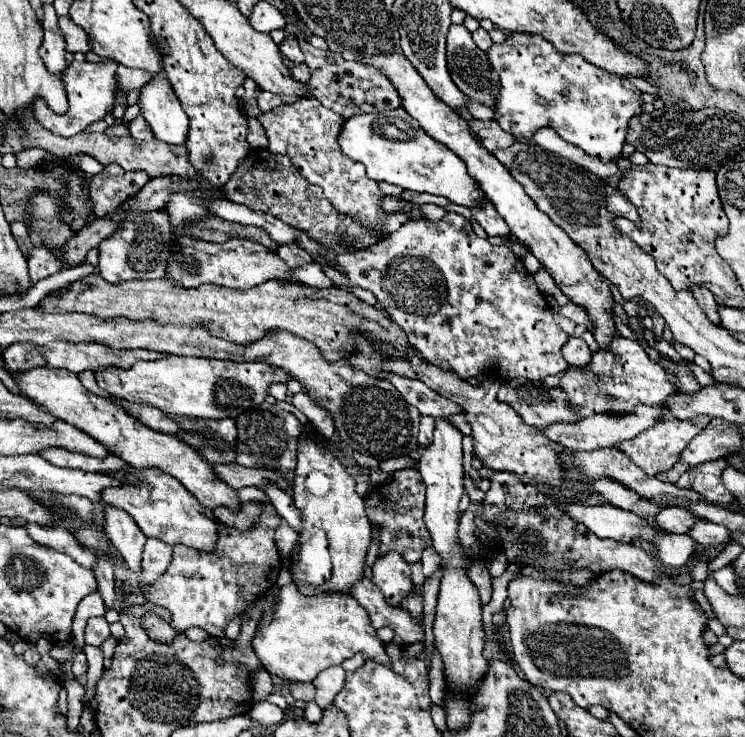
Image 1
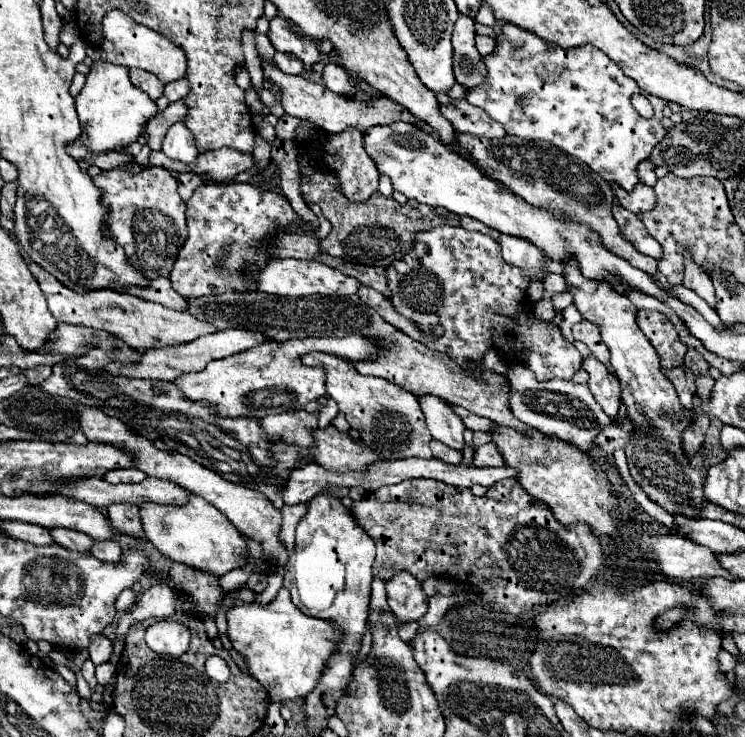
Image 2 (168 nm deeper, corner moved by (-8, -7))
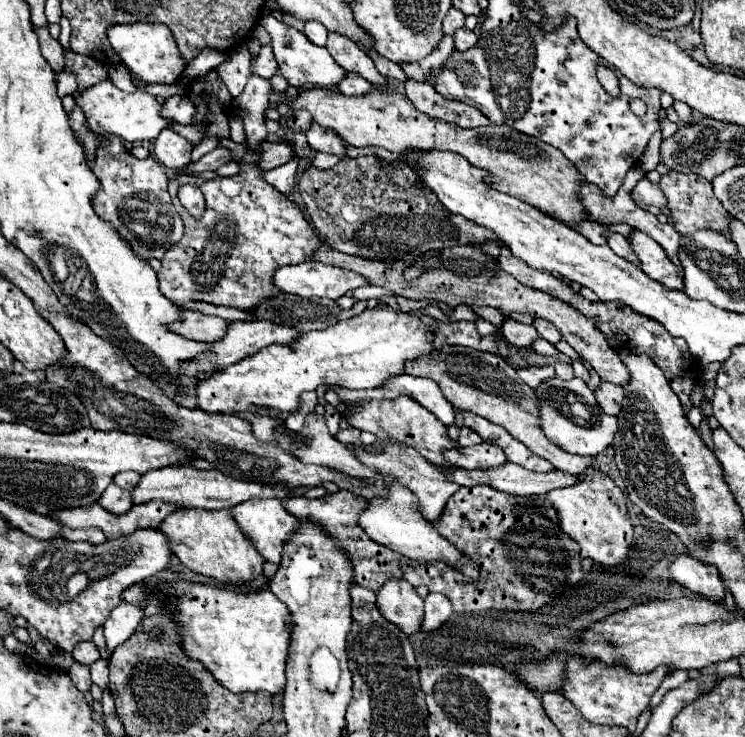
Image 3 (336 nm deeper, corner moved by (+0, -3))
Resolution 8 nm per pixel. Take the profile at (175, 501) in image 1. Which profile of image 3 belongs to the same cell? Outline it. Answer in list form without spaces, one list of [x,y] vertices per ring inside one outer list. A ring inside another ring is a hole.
[[[182,508],[172,512],[160,526],[168,536],[172,552],[180,562],[196,574],[214,578],[222,584],[248,584],[262,574],[264,558],[248,542],[246,534],[240,530],[230,510],[200,510],[200,508]]]

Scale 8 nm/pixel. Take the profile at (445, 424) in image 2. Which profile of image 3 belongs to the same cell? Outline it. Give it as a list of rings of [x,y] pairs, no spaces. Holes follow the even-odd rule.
[[[404,374],[404,376],[390,378],[380,388],[372,388],[372,390],[346,390],[346,388],[338,388],[338,386],[320,386],[316,390],[316,394],[320,398],[324,398],[324,394],[328,390],[334,390],[338,396],[342,396],[344,402],[356,402],[356,400],[366,400],[366,398],[394,400],[400,394],[408,394],[412,400],[420,402],[420,406],[424,406],[428,412],[436,414],[436,418],[440,418],[440,422],[444,422],[444,426],[454,424],[452,404],[444,398],[444,394],[440,394],[440,386],[436,386],[436,382],[432,382],[428,378],[416,378],[416,376]]]

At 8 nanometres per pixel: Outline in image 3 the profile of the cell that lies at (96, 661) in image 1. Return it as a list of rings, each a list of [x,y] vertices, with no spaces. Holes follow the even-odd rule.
[[[98,660],[96,664],[90,666],[92,670],[92,682],[96,686],[100,686],[102,690],[108,688],[108,662],[106,660]]]

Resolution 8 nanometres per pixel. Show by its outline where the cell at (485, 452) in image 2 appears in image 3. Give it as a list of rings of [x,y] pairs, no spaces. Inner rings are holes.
[[[482,442],[478,446],[470,446],[470,448],[446,450],[444,456],[448,458],[448,462],[462,466],[466,470],[488,470],[488,468],[496,468],[496,466],[506,464],[506,456],[500,450],[500,446],[488,444],[488,442]]]

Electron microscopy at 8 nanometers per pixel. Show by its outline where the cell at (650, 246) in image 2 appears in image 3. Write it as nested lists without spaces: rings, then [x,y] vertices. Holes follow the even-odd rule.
[[[634,232],[630,238],[632,250],[636,252],[640,260],[640,268],[644,274],[648,274],[652,280],[660,282],[668,290],[682,290],[684,288],[684,274],[676,264],[660,250],[660,246],[644,232]]]

